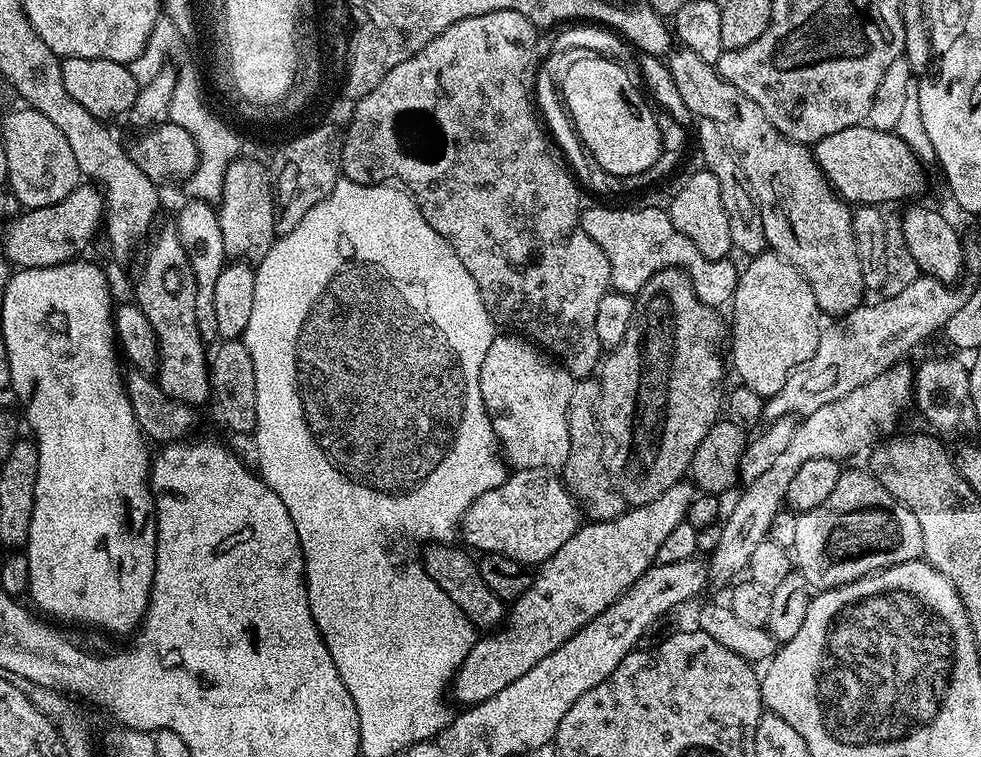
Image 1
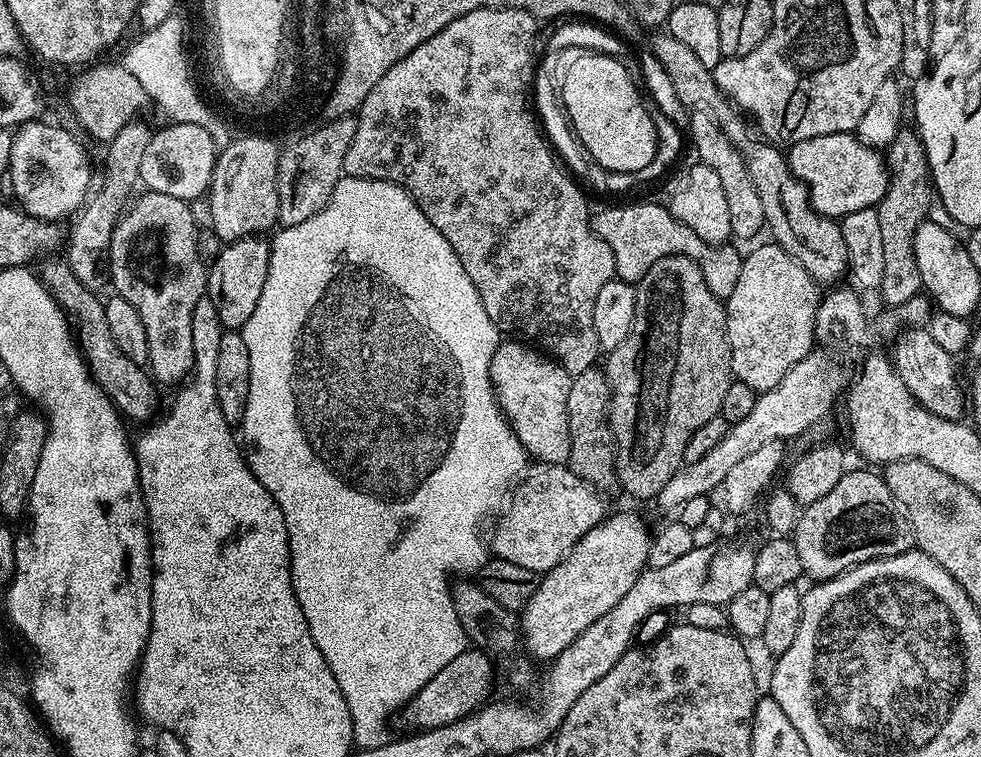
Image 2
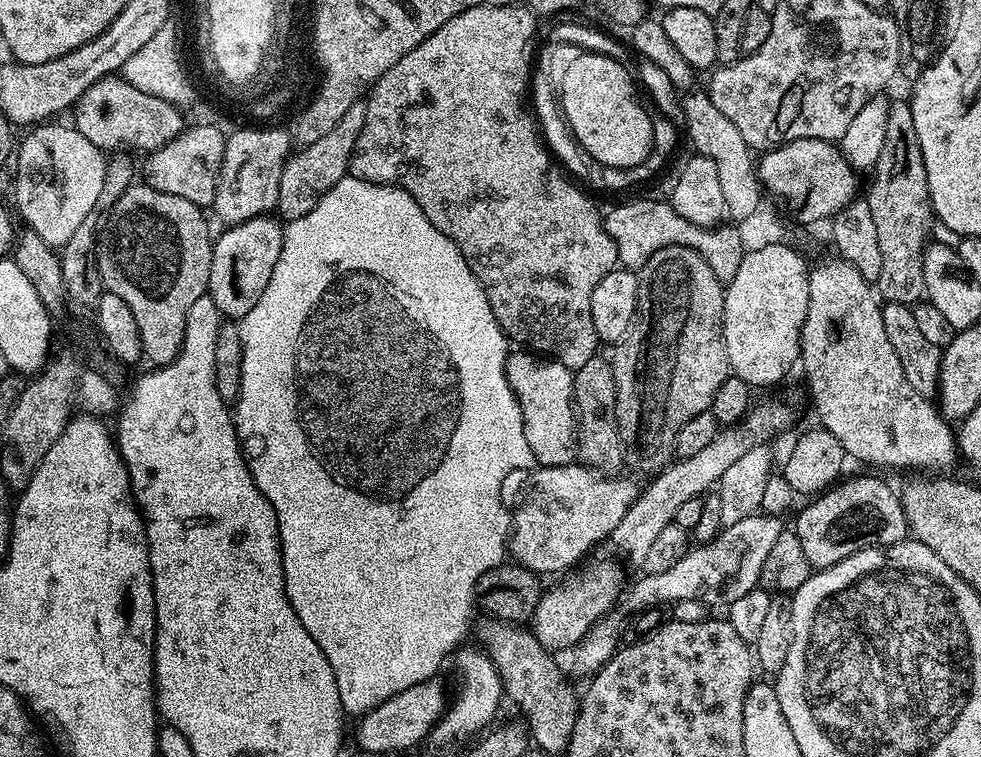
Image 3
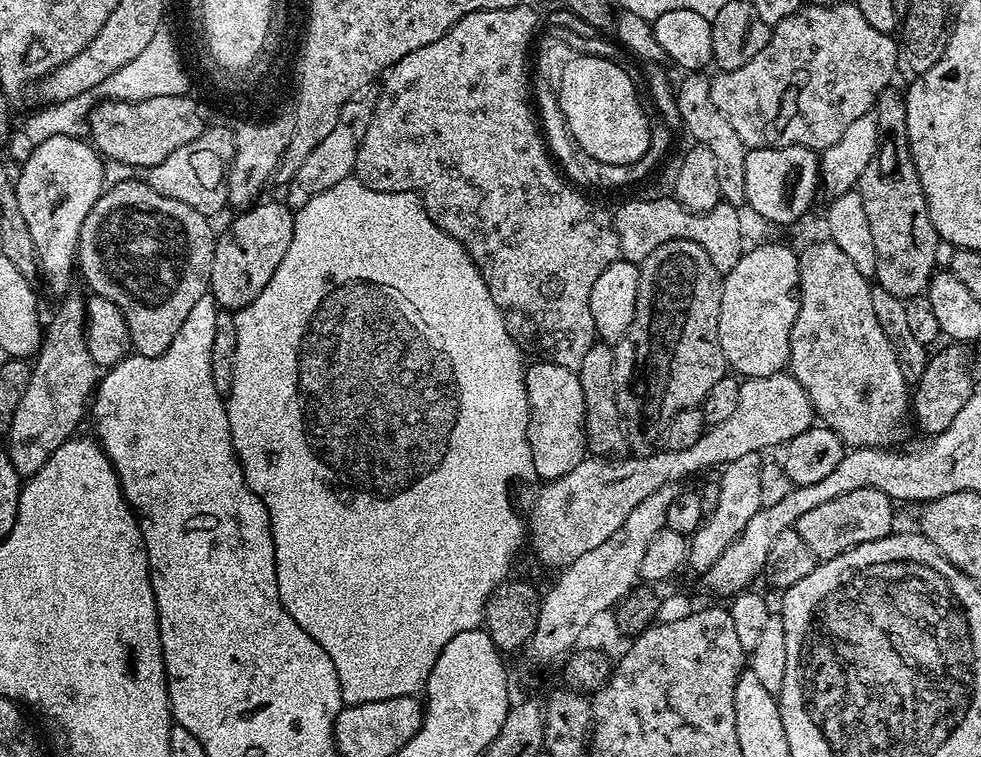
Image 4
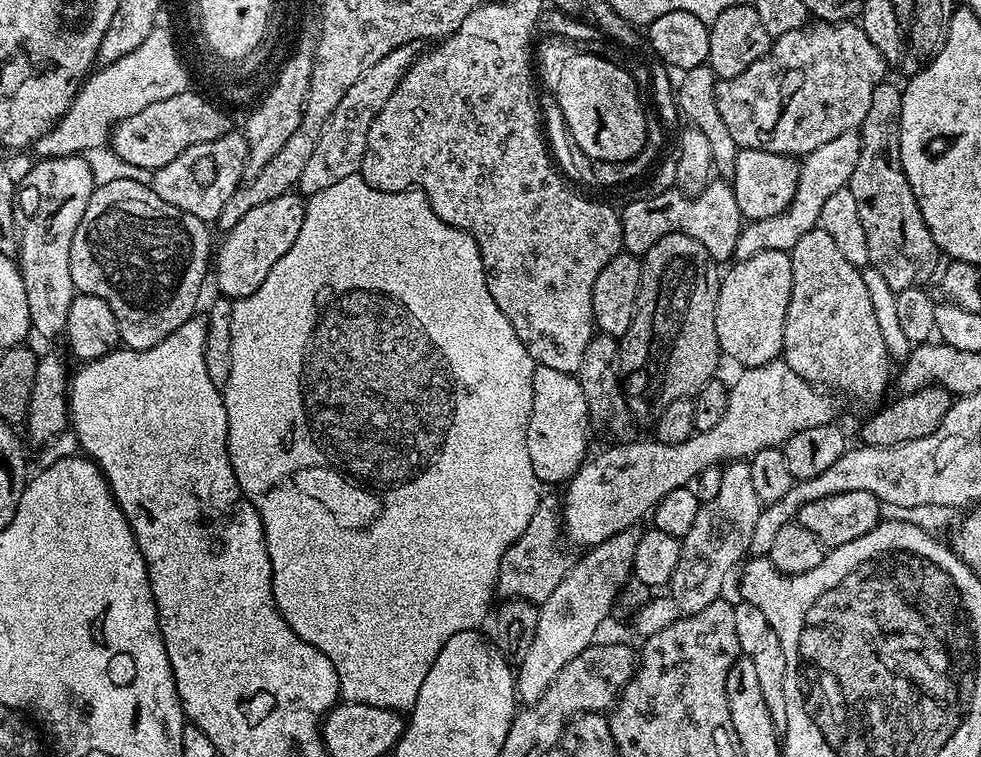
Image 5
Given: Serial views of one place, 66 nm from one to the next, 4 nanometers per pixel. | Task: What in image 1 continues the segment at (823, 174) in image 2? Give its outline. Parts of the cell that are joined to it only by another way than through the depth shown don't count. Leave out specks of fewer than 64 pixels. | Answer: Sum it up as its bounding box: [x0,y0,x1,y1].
[814,123,924,206]

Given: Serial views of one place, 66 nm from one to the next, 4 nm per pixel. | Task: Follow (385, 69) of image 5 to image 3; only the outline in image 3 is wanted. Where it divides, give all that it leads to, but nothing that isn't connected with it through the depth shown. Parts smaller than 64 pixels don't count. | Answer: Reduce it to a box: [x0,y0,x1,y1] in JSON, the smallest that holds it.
[276,103,366,221]

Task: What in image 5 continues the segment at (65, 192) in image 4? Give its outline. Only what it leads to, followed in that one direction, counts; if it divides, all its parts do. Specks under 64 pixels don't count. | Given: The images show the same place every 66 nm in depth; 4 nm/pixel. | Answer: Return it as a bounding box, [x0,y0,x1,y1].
[16,155,94,232]

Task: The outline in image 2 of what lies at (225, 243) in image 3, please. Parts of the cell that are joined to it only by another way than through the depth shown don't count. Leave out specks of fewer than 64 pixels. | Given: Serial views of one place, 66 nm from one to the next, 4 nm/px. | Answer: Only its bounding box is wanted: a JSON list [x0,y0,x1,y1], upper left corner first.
[206,235,271,330]

